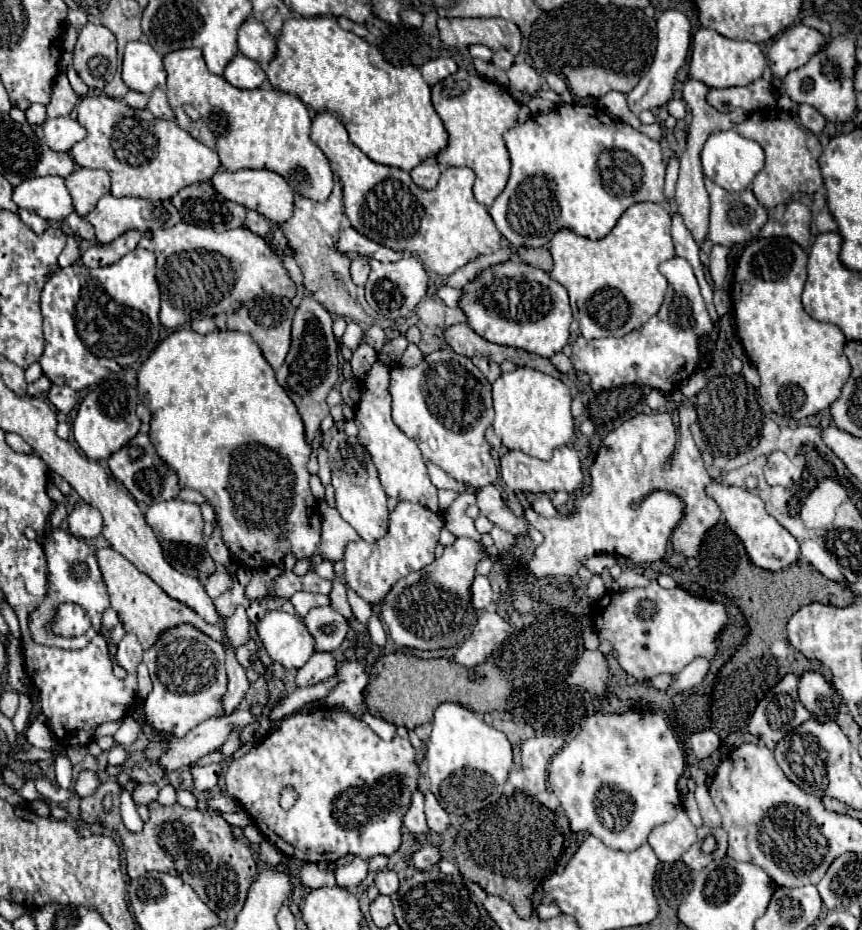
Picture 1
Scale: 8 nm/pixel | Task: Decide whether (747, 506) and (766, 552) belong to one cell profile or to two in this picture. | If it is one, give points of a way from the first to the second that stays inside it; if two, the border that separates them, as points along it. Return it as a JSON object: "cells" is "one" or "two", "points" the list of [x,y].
{"cells":"one","points":[[760,542]]}

